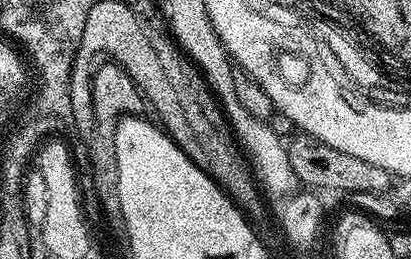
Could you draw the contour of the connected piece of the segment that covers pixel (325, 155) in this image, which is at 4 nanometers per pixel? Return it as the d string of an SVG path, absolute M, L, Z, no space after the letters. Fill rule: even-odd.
M306 134L294 135L286 145L289 164L293 168L300 185L313 190L333 190L345 192L345 194L375 193L385 194L390 191L393 184L393 176L378 165L369 164L350 153L340 152L337 148L331 148L316 138Z

